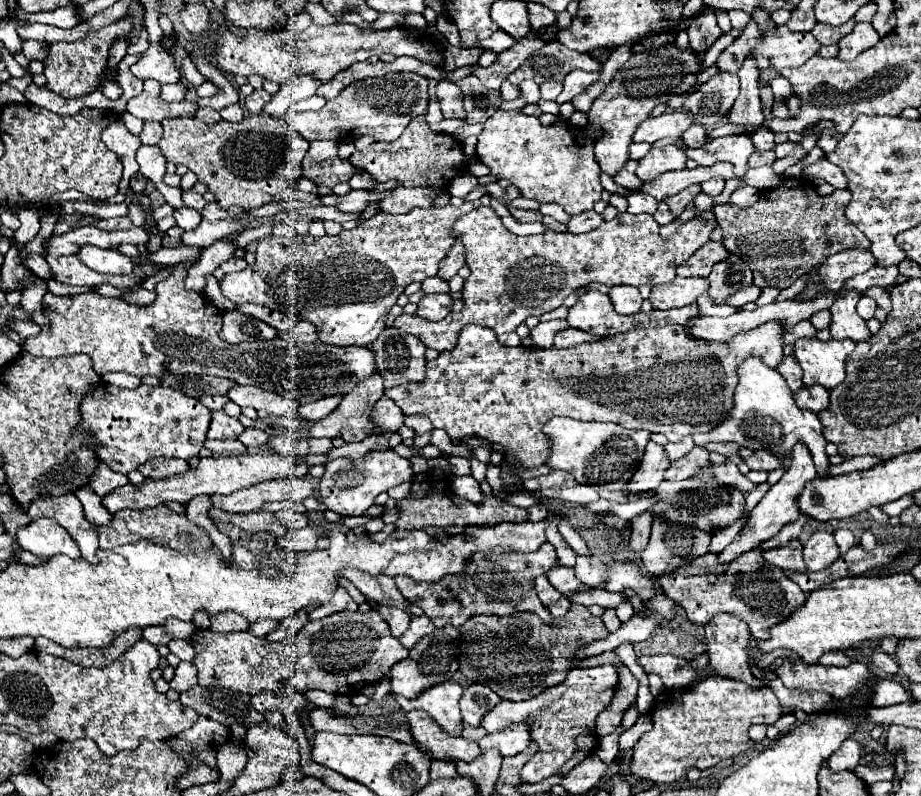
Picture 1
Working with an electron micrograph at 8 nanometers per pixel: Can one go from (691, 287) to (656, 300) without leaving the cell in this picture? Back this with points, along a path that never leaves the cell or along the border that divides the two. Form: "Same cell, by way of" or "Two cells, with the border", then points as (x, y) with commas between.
Same cell, by way of (673, 296)

